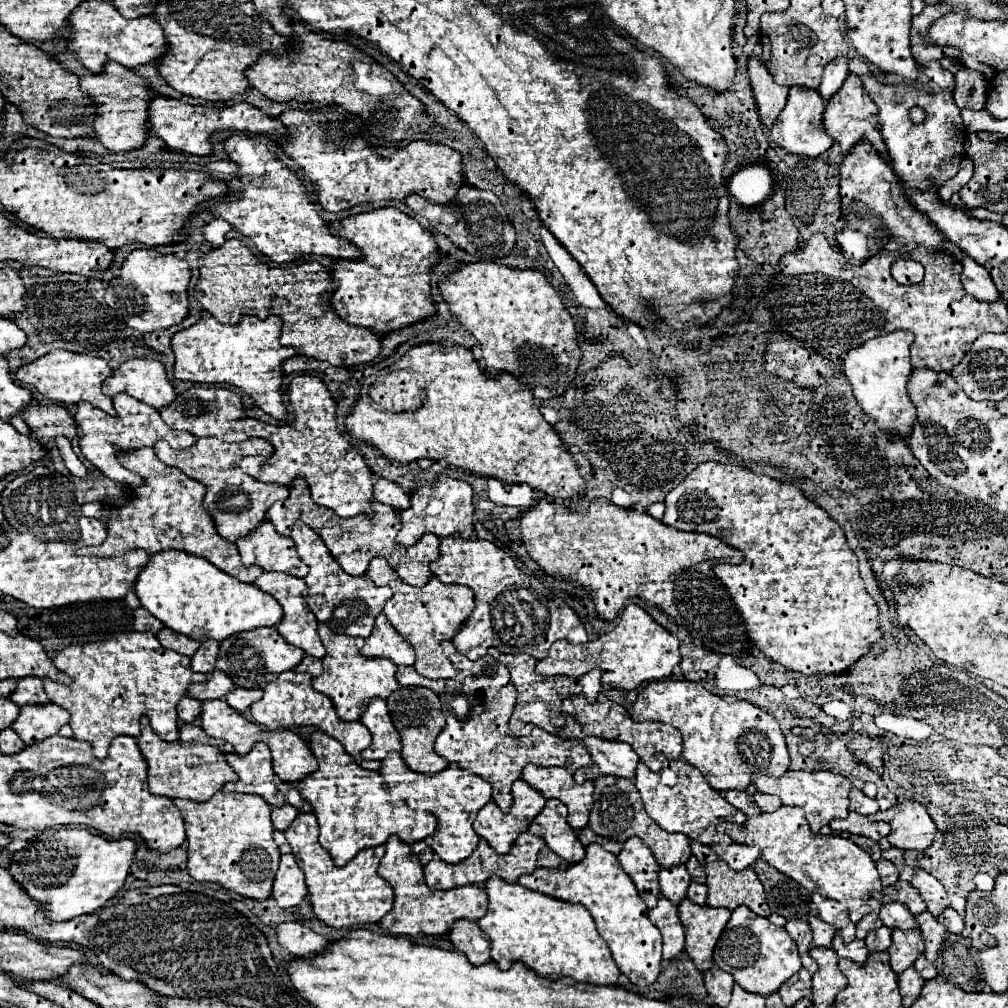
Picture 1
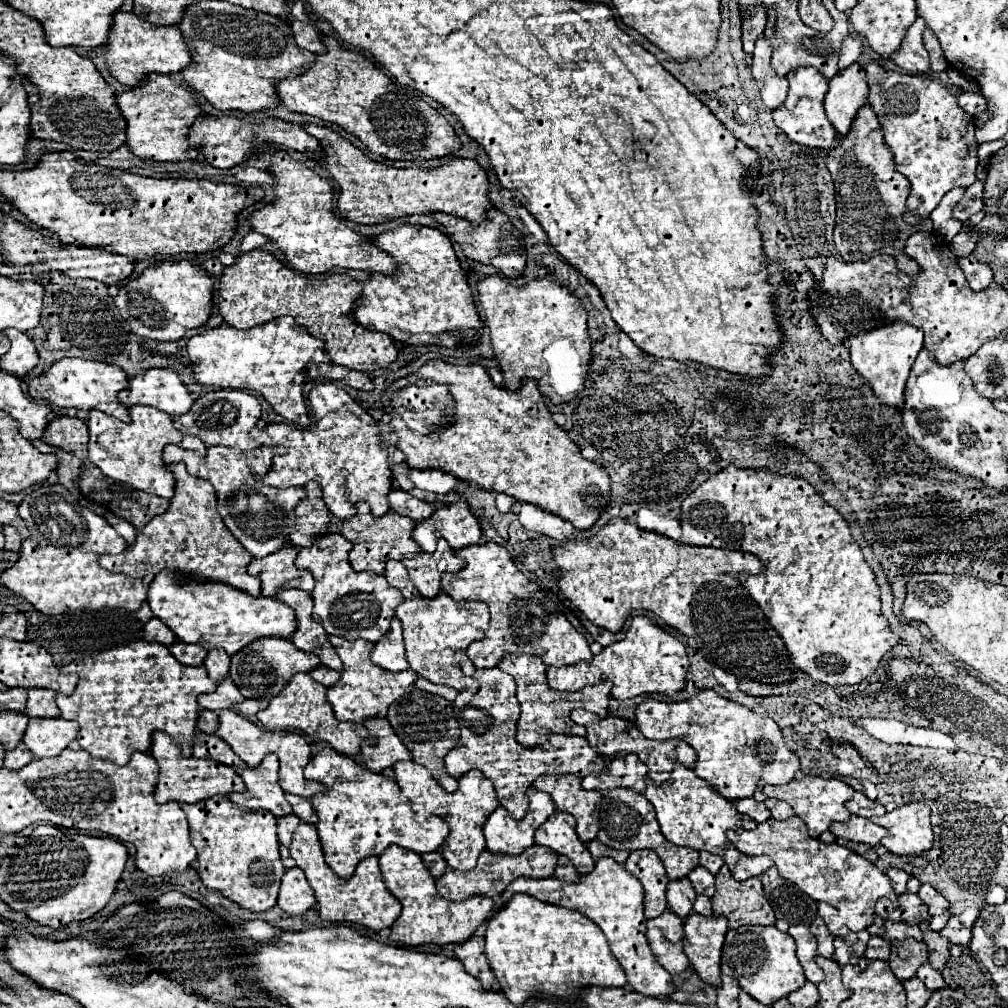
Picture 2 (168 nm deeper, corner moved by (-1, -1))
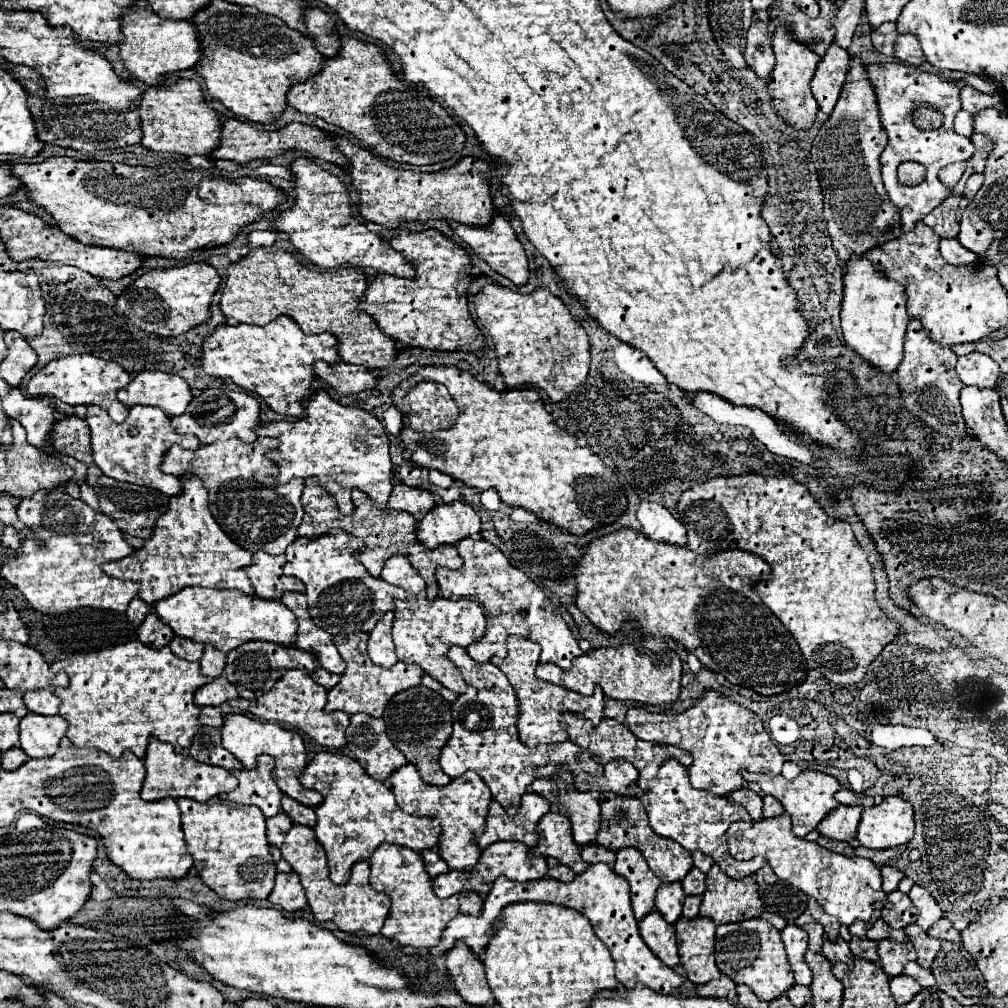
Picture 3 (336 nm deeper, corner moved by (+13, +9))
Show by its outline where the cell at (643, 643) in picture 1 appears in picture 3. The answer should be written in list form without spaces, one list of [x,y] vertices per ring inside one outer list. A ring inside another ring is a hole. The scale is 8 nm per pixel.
[[[626,639],[626,643],[620,647],[600,647],[590,653],[580,655],[568,671],[554,667],[554,663],[546,663],[546,665],[540,663],[536,669],[536,677],[548,683],[566,687],[570,691],[582,693],[582,695],[592,695],[590,689],[594,689],[594,685],[600,685],[604,695],[610,699],[620,699],[620,701],[628,699],[628,701],[638,701],[644,705],[668,707],[676,703],[680,697],[682,663],[678,657],[672,657],[668,665],[658,665],[652,661],[652,657],[640,653],[630,639]]]

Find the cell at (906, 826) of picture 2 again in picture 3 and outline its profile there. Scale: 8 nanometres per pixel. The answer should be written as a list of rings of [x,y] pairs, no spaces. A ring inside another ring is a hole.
[[[886,797],[880,805],[864,809],[856,839],[868,849],[890,849],[914,837],[912,805],[900,797]]]

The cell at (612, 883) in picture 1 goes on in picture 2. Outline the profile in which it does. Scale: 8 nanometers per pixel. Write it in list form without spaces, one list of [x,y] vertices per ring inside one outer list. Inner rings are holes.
[[[600,857],[596,861],[596,867],[588,875],[582,875],[578,883],[566,883],[556,877],[546,877],[540,881],[532,881],[532,877],[518,877],[502,893],[500,905],[514,893],[540,895],[540,901],[544,903],[570,907],[590,917],[604,931],[610,951],[620,961],[622,969],[626,971],[626,979],[636,993],[660,997],[660,995],[668,995],[674,991],[672,975],[660,965],[658,957],[652,953],[648,945],[646,917],[644,917],[644,905],[642,905],[642,899],[644,899],[642,885],[640,881],[636,881],[636,877],[632,877],[624,869],[624,865],[616,863],[612,857]]]

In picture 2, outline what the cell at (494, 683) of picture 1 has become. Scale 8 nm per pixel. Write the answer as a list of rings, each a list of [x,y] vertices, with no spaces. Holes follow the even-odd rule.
[[[465,651],[454,653],[456,663],[460,665],[464,677],[472,679],[470,687],[462,689],[452,703],[454,709],[462,711],[464,707],[476,707],[484,711],[484,719],[478,721],[478,733],[470,731],[468,727],[460,727],[460,741],[458,745],[446,755],[446,769],[452,777],[460,777],[464,771],[480,769],[496,787],[500,805],[510,813],[514,819],[522,819],[528,811],[526,789],[534,783],[538,775],[560,775],[560,773],[574,773],[586,777],[588,773],[600,773],[606,769],[604,757],[596,755],[596,751],[588,745],[584,737],[564,734],[549,734],[549,742],[543,747],[522,747],[516,741],[516,719],[520,715],[520,707],[516,701],[516,683],[514,679],[500,671],[498,667],[478,669],[474,667]]]

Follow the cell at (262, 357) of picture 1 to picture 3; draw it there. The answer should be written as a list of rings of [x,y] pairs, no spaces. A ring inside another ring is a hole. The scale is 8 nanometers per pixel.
[[[276,317],[264,327],[256,325],[220,325],[202,347],[202,367],[208,375],[232,379],[238,387],[262,397],[268,407],[282,415],[302,415],[304,397],[316,373],[312,369],[314,361],[324,359],[328,363],[338,363],[338,339],[332,333],[306,335],[290,317]]]

